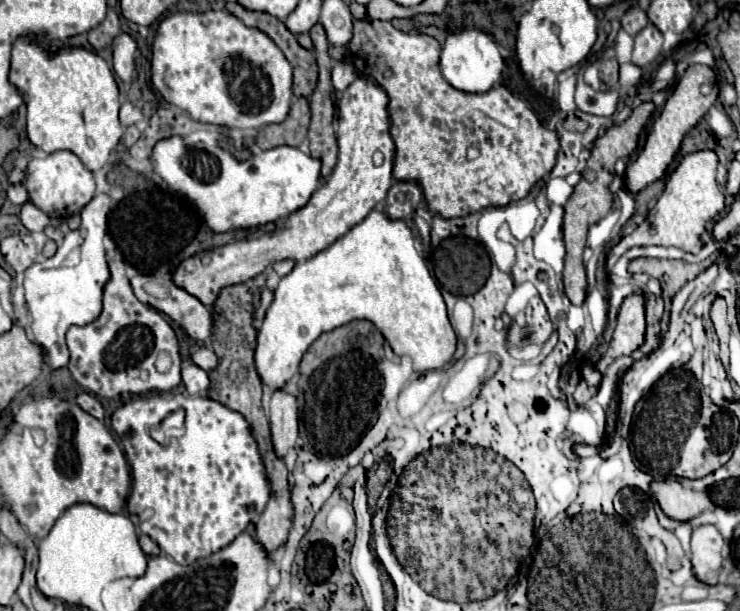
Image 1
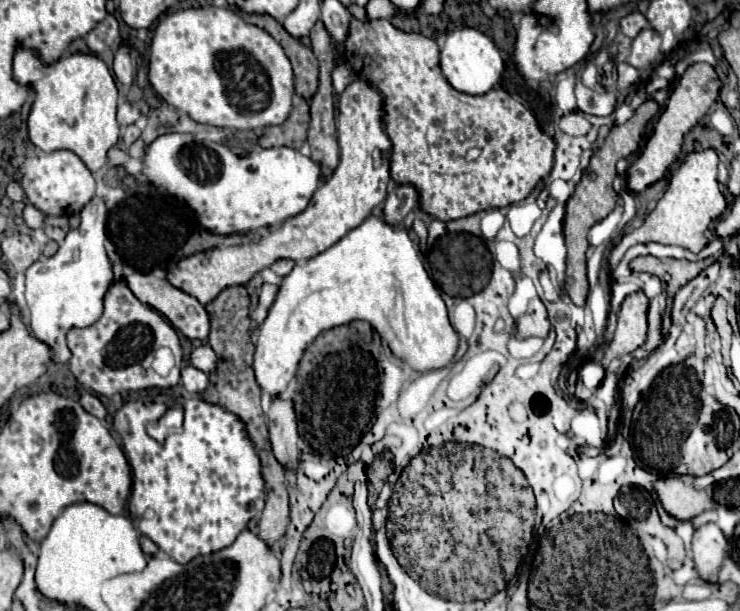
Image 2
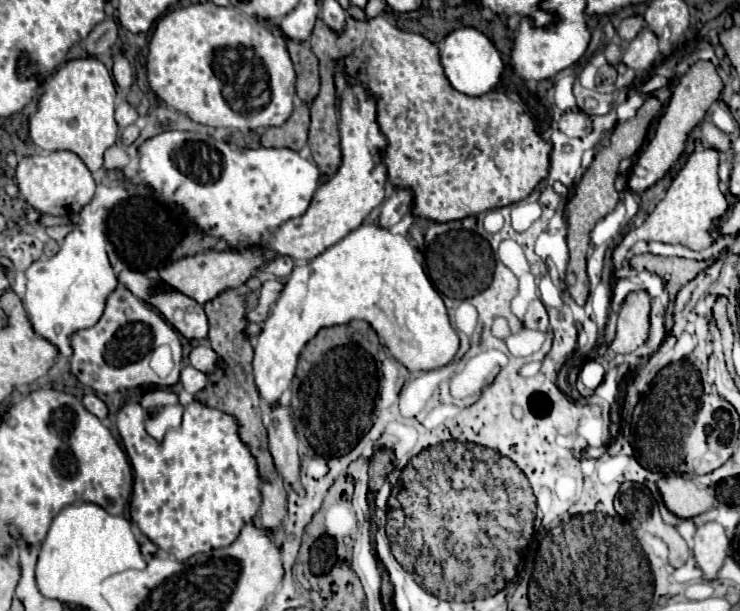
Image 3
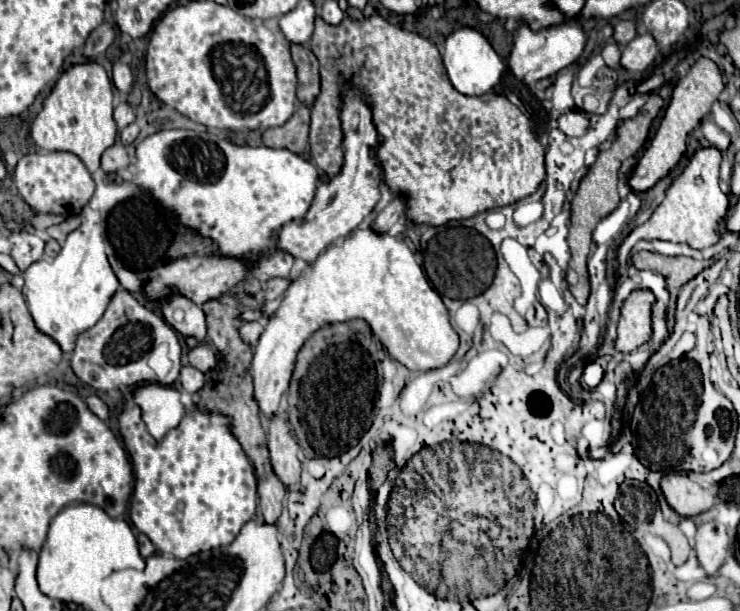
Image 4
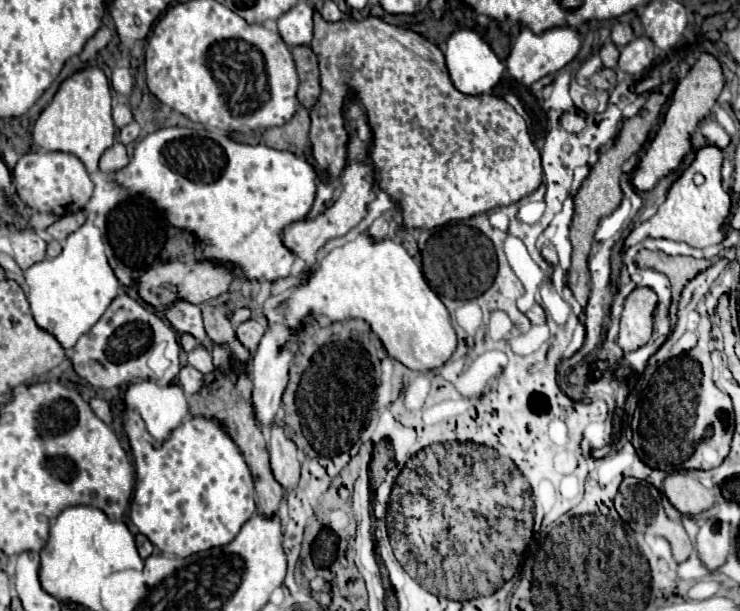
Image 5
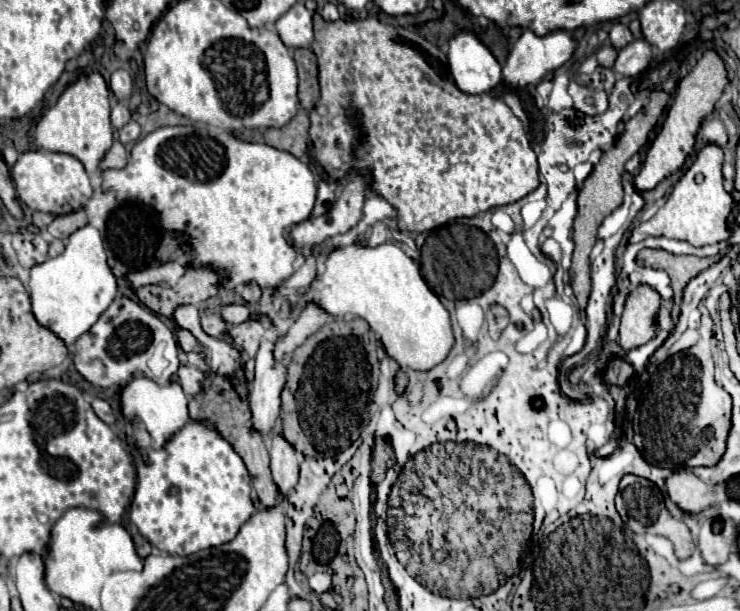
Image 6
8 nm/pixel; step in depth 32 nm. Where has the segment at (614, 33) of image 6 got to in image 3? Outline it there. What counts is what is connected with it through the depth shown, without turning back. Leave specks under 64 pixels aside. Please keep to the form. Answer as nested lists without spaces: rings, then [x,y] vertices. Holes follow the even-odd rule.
[[[632,16],[632,18],[622,20],[622,22],[616,26],[616,34],[620,36],[620,40],[630,42],[630,40],[640,32],[642,26],[644,26],[644,20],[642,20],[640,16]]]

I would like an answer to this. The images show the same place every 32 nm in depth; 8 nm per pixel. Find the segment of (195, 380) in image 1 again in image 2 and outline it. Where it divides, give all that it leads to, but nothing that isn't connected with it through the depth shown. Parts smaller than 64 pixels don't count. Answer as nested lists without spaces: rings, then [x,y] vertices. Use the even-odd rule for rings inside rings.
[[[188,364],[188,366],[182,368],[182,384],[184,384],[186,392],[198,396],[200,392],[206,390],[206,386],[208,386],[208,376],[206,376],[202,370],[198,370],[198,368],[194,368],[192,364]]]

